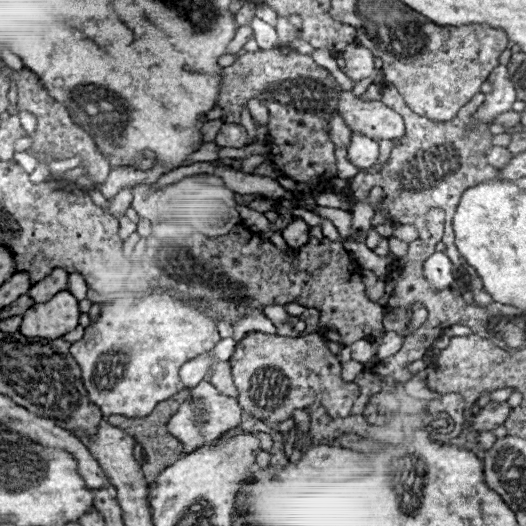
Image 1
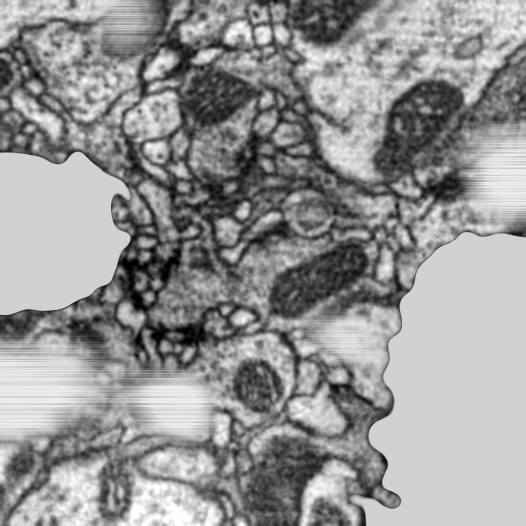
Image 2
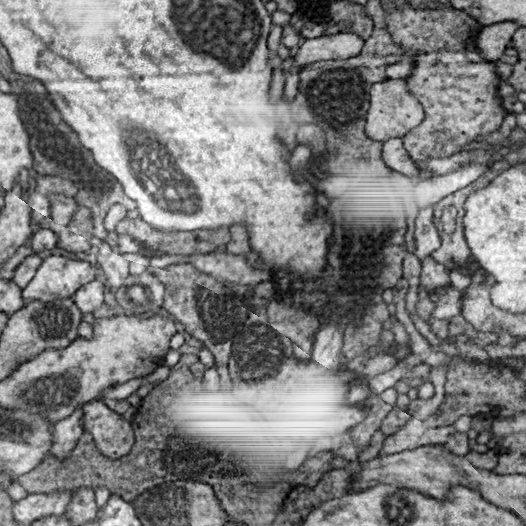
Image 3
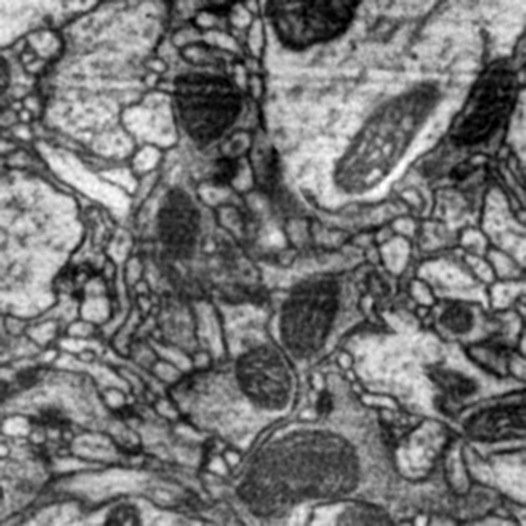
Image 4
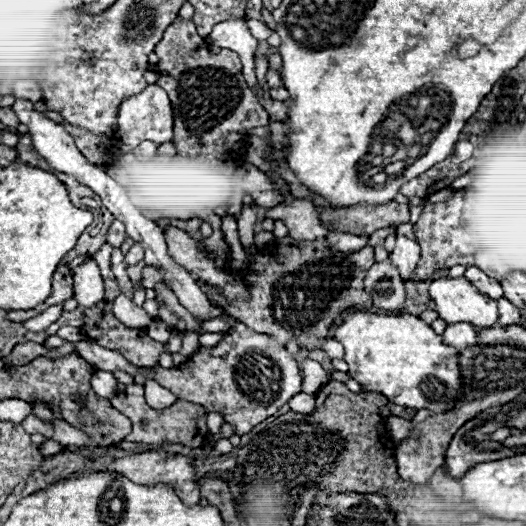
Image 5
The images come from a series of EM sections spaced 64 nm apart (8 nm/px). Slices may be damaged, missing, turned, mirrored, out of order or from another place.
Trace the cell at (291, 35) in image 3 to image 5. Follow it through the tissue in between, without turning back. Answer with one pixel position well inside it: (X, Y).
(258, 29)

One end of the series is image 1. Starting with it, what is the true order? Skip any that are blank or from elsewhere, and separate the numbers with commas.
1, 2, 5, 4, 3

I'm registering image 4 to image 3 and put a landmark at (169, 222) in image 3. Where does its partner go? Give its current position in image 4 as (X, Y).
(358, 205)

